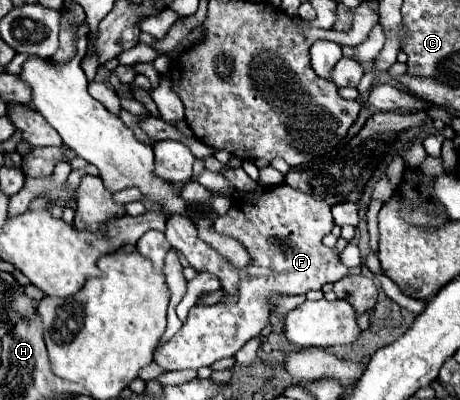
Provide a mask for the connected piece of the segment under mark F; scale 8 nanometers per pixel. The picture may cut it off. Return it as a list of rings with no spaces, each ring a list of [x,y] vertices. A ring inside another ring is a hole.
[[[286,184],[280,186],[272,186],[266,188],[258,200],[258,204],[244,204],[242,200],[236,200],[234,206],[230,208],[228,214],[220,216],[214,224],[216,232],[228,234],[232,238],[238,238],[246,250],[252,256],[252,266],[246,270],[234,270],[220,254],[216,254],[216,250],[212,250],[206,242],[202,242],[196,234],[196,228],[190,224],[188,218],[182,216],[172,216],[166,220],[166,228],[168,232],[164,232],[166,240],[172,246],[178,246],[180,252],[186,256],[188,264],[194,270],[206,270],[218,276],[222,290],[226,294],[226,300],[220,300],[214,306],[198,306],[196,312],[190,312],[188,322],[183,324],[180,330],[174,334],[174,338],[170,338],[166,344],[162,344],[156,352],[154,352],[154,362],[162,368],[162,370],[182,370],[182,368],[202,368],[202,366],[212,366],[216,360],[222,358],[230,358],[234,356],[248,340],[256,338],[266,326],[268,326],[268,318],[270,318],[270,310],[268,310],[268,298],[274,294],[306,294],[308,290],[320,290],[324,284],[328,282],[338,282],[340,278],[344,278],[348,274],[348,268],[340,264],[338,260],[338,252],[334,248],[326,248],[320,240],[332,230],[334,220],[330,214],[330,206],[322,200],[314,200],[310,194],[294,190]]]

